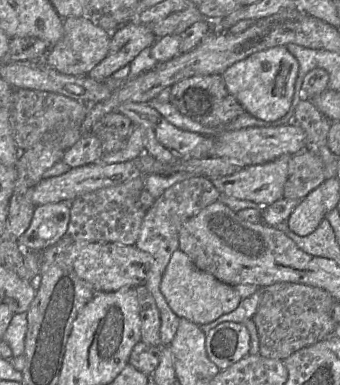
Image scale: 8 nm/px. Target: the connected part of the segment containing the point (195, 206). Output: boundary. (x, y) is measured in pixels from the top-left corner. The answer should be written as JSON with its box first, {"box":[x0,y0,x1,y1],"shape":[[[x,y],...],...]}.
{"box":[135,177,221,346],"shape":[[[191,177],[178,182],[168,188],[150,209],[147,210],[141,224],[140,234],[135,243],[135,247],[149,253],[154,263],[150,273],[144,282],[144,286],[153,296],[160,313],[160,345],[170,346],[173,341],[180,318],[169,307],[166,299],[160,291],[160,282],[163,272],[171,259],[172,254],[179,249],[179,231],[181,226],[190,218],[196,216],[202,209],[218,201],[221,195],[215,188],[212,180],[206,177]]]}

